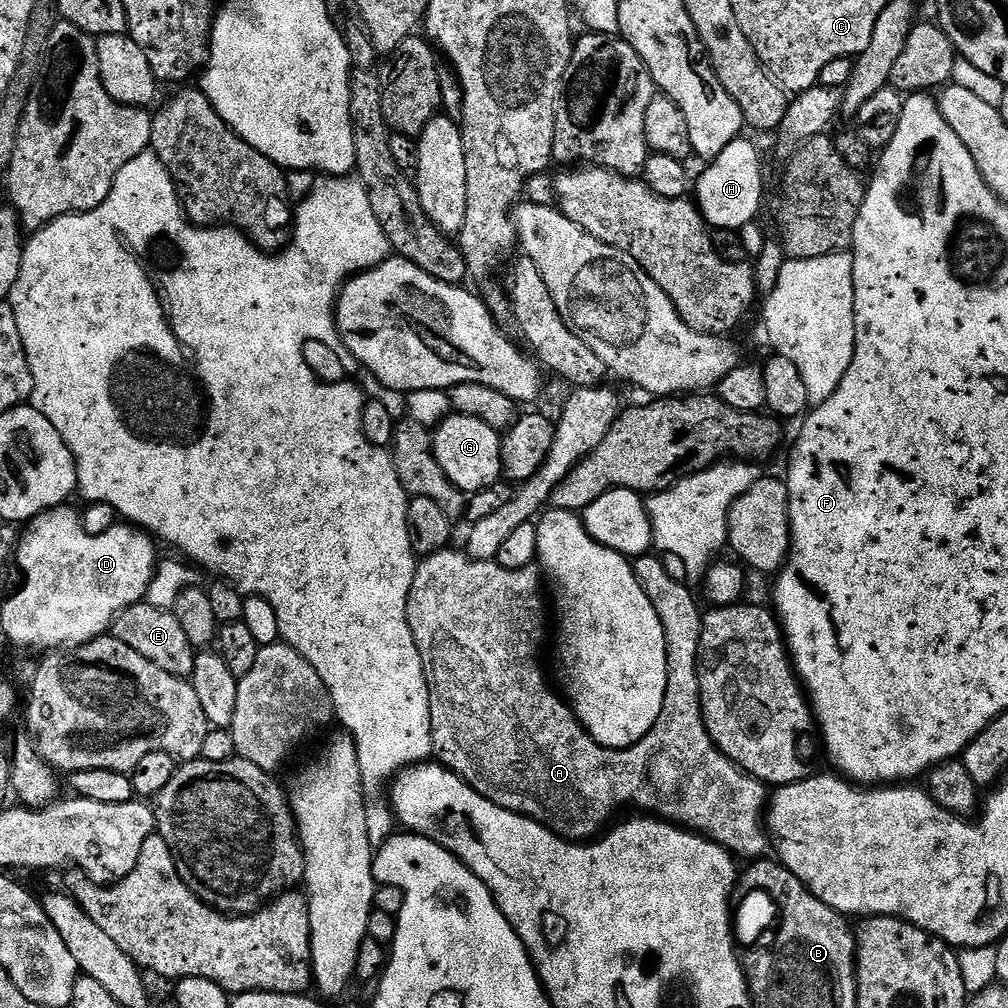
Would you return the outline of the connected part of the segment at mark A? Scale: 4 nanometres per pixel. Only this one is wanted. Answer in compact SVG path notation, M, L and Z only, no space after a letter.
M445 550L435 552L423 557L416 565L414 582L410 586L410 598L406 606L406 618L410 622L410 634L414 634L414 642L422 654L422 666L428 683L428 697L430 698L430 722L432 723L432 750L435 759L444 767L448 768L456 776L460 776L482 798L494 802L511 812L521 812L539 824L545 824L559 836L573 842L588 842L599 837L605 831L608 819L619 810L623 804L636 803L637 809L648 814L655 814L661 820L667 820L687 828L700 835L708 837L716 844L728 849L733 856L743 858L745 861L755 862L767 857L770 852L770 837L766 827L766 809L770 799L769 785L764 784L758 778L743 772L742 769L710 738L710 734L704 725L704 715L700 705L700 687L698 686L698 646L700 645L700 621L702 619L702 608L696 605L692 592L687 588L689 585L683 579L675 580L673 569L664 565L663 559L656 554L645 554L635 557L634 567L636 577L646 590L646 598L654 606L654 610L660 614L660 621L664 623L664 637L668 643L668 685L666 686L666 698L662 706L662 714L658 714L658 722L630 748L604 748L593 738L580 724L580 719L573 712L571 704L564 699L563 695L555 687L548 685L544 677L544 668L540 665L540 651L544 648L544 596L540 593L540 580L542 584L542 572L535 563L528 564L524 568L503 568L501 564L490 560L474 560L467 551L452 552Z

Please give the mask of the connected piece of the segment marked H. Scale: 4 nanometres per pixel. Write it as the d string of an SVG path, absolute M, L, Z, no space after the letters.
M737 138L715 156L708 168L694 184L694 203L704 215L704 221L713 229L744 227L760 212L760 203L764 200L764 164L760 161L760 152L745 138Z

